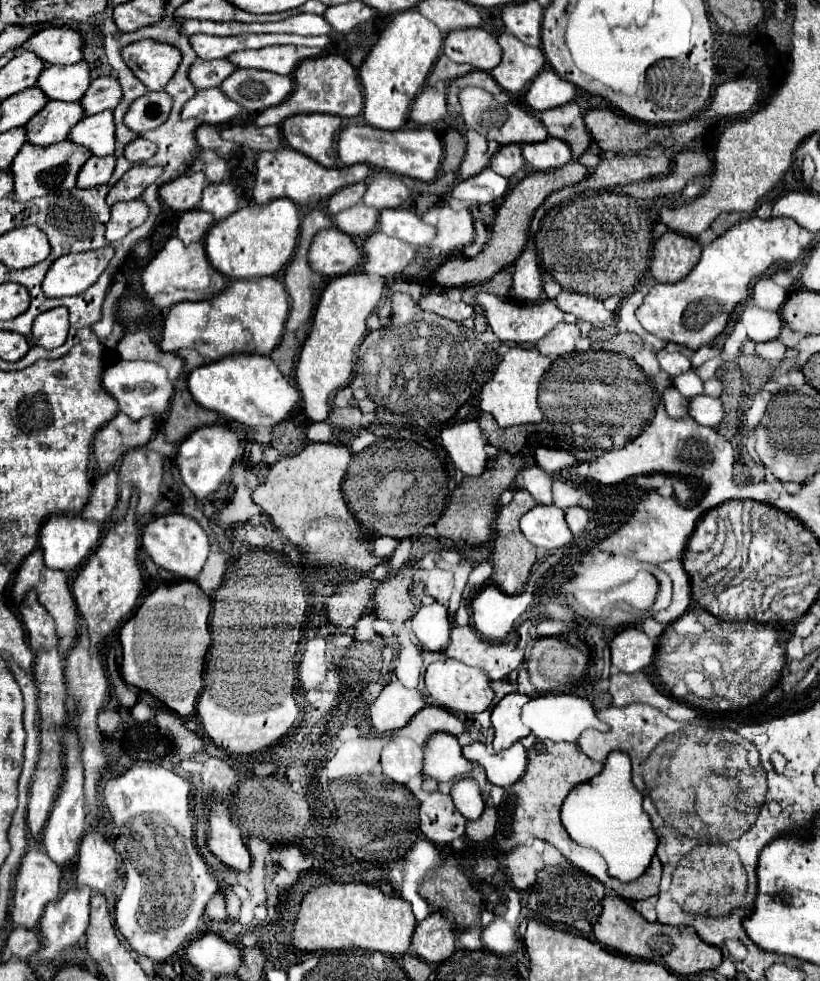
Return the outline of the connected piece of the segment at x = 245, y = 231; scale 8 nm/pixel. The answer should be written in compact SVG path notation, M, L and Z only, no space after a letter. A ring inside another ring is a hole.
M280 198L264 206L252 204L216 222L206 236L206 254L212 266L234 280L278 274L294 256L300 234L298 208L292 200Z

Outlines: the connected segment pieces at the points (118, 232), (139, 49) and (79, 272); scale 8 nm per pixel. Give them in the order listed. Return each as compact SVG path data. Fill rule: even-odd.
M140 198L128 202L116 202L112 206L112 218L106 228L106 240L108 242L122 240L130 230L146 222L148 212L150 212L148 206Z
M140 40L124 48L124 62L148 90L164 90L182 62L176 46L156 40Z
M108 244L94 252L66 254L58 258L44 278L44 294L48 294L50 298L82 294L106 270L112 256L114 248Z

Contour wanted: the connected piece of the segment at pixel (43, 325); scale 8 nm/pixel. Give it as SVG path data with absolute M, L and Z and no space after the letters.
M58 306L58 308L52 308L44 314L40 314L36 320L34 320L34 326L32 326L32 342L42 346L42 348L58 348L64 344L66 336L68 336L68 310L64 306Z

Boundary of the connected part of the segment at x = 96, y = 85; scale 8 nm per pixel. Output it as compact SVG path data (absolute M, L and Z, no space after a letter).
M100 76L90 82L90 88L86 90L84 98L80 100L84 106L86 116L98 114L104 110L112 110L122 100L122 88L118 78L114 76Z

